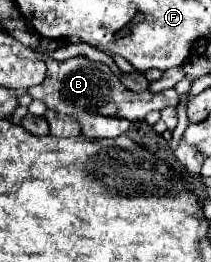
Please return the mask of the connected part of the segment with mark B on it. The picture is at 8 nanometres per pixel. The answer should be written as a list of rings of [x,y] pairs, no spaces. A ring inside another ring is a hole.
[[[73,57],[67,61],[49,59],[45,81],[37,87],[31,87],[27,93],[33,99],[43,101],[51,111],[69,117],[79,117],[83,113],[89,115],[99,113],[105,117],[121,117],[129,121],[143,121],[147,113],[161,111],[165,107],[175,107],[179,103],[179,95],[175,89],[167,89],[161,93],[153,93],[153,91],[133,93],[115,77],[115,73],[105,63],[97,63],[85,57]]]

